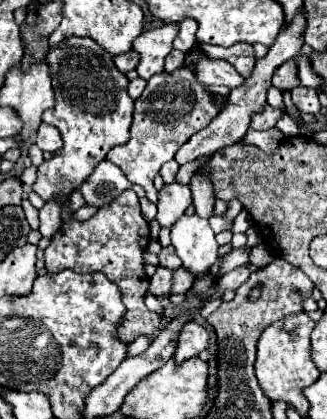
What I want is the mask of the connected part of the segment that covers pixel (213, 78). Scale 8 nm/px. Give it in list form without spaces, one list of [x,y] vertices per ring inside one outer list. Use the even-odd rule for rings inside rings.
[[[192,50],[186,54],[186,64],[196,66],[198,80],[206,86],[224,86],[228,90],[242,86],[244,78],[234,70],[232,64],[226,60],[212,60],[200,50]]]

